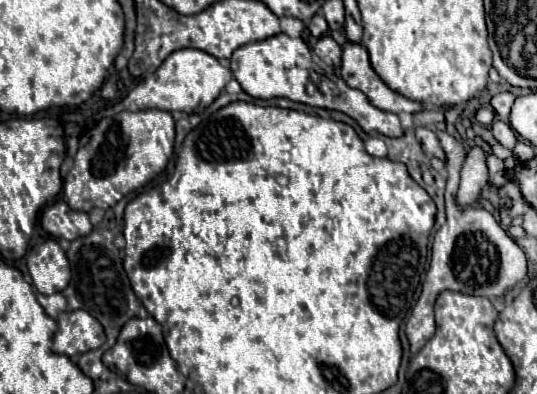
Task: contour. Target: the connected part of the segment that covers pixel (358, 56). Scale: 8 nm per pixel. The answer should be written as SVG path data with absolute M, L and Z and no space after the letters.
M346 41L342 45L342 67L340 67L340 75L346 81L346 85L350 85L352 89L362 91L368 101L382 109L382 111L390 111L390 113L416 113L422 109L420 103L410 101L406 97L402 97L400 93L392 91L372 69L370 65L370 57L364 45L360 43L352 43Z

